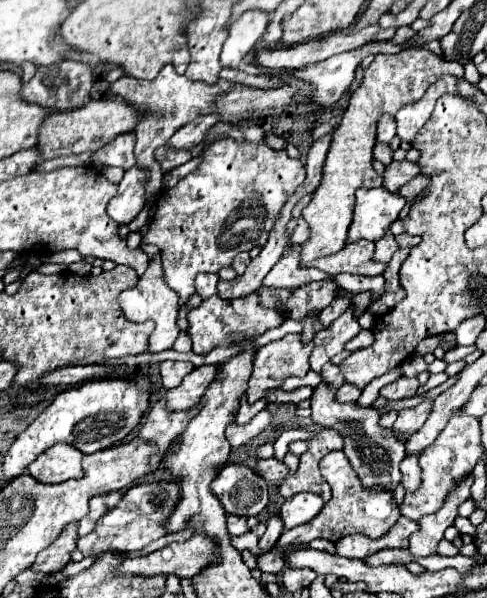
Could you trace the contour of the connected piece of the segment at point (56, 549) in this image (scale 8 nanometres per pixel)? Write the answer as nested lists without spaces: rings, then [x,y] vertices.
[[[74,521],[60,535],[60,539],[56,543],[52,543],[52,547],[44,549],[44,553],[38,553],[38,559],[32,565],[32,569],[44,571],[44,573],[62,571],[66,567],[66,563],[70,563],[70,553],[76,549],[76,541],[78,541],[78,523]]]

